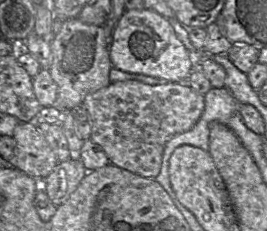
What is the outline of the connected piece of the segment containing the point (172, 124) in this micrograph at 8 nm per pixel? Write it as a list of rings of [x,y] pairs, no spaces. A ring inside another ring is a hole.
[[[126,80],[111,82],[108,86],[87,94],[82,106],[90,117],[90,139],[102,147],[110,163],[142,177],[155,179],[161,170],[165,144],[173,136],[192,129],[203,113],[205,98],[189,86],[188,80],[156,85]]]

